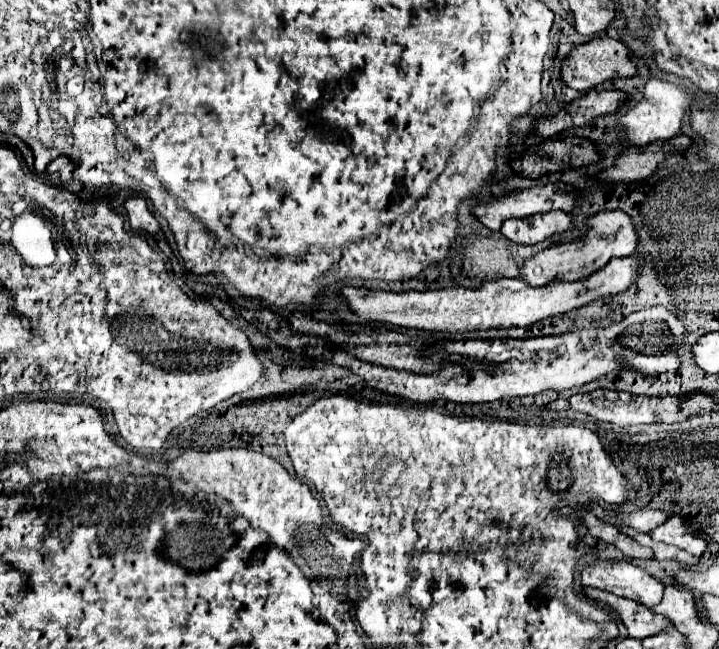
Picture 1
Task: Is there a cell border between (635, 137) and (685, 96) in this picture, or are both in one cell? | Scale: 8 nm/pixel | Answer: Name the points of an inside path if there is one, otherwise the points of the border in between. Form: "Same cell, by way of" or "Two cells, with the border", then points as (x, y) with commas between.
Same cell, by way of (656, 125)

